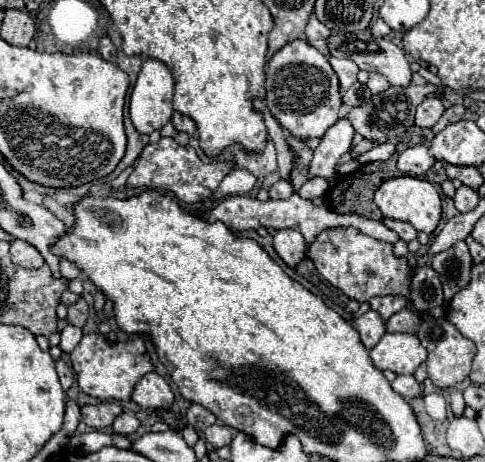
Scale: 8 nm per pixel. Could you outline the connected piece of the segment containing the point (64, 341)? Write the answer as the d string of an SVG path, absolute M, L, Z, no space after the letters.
M66 325L62 331L60 331L62 339L60 339L60 349L64 353L70 353L82 339L82 329L76 327L76 325Z

